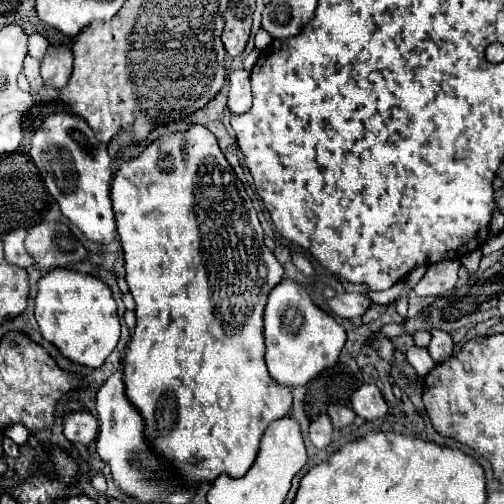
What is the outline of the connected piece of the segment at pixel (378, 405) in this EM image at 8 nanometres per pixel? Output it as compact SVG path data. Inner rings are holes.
M363 384L351 394L351 408L363 420L385 418L387 404L383 400L381 390L375 384Z

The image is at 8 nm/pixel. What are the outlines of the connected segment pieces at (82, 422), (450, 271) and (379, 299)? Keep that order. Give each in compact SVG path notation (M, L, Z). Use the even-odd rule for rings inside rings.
M87 410L71 412L63 420L63 434L73 444L77 444L77 442L91 444L95 434L97 434L97 428L99 428L97 418L91 412L87 412Z
M441 260L439 264L431 264L425 272L425 276L415 286L417 296L439 296L443 292L449 292L457 284L457 260Z
M399 282L391 290L381 292L367 291L365 295L369 300L373 300L375 304L391 304L391 302L395 302L395 298L401 294L403 288L405 288L405 282Z

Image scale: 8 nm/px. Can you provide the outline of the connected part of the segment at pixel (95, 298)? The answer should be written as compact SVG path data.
M55 268L39 280L35 320L39 324L41 336L47 342L55 344L65 358L93 370L103 366L121 336L117 304L111 296L109 286L95 276L65 268Z

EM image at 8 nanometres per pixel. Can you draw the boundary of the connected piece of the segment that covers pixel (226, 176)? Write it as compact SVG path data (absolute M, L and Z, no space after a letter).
M191 126L185 132L175 132L169 136L159 138L157 142L149 144L139 158L135 160L117 160L117 174L111 184L111 200L113 210L117 218L117 232L121 236L123 252L125 252L125 268L127 268L127 284L129 292L135 298L135 316L137 326L131 336L131 342L127 346L127 352L123 356L123 382L125 392L131 404L139 410L139 414L145 420L145 436L147 444L151 444L153 452L161 460L167 462L167 466L173 470L175 480L183 482L185 486L195 486L201 482L213 482L217 476L227 474L231 478L241 478L253 464L261 436L265 428L277 420L285 418L291 410L291 390L283 388L281 384L275 384L271 380L267 364L265 364L265 338L263 338L263 310L269 292L281 282L283 278L283 266L275 258L275 254L265 248L263 244L263 228L259 224L257 212L253 208L251 198L247 196L243 184L237 180L233 168L225 160L223 152L219 152L219 144L215 136L205 126Z

